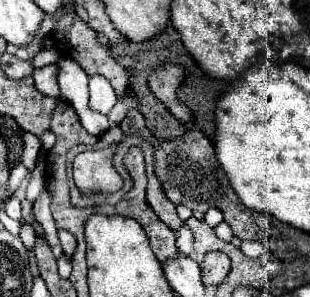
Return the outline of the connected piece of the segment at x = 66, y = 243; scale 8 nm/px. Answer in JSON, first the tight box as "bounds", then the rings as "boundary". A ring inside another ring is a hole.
{"bounds":[58,230,76,256],"boundary":[[[58,230],[58,236],[60,236],[60,242],[62,242],[64,254],[66,254],[66,256],[72,256],[72,254],[74,254],[74,248],[76,248],[74,236],[72,236],[68,230]]]}

